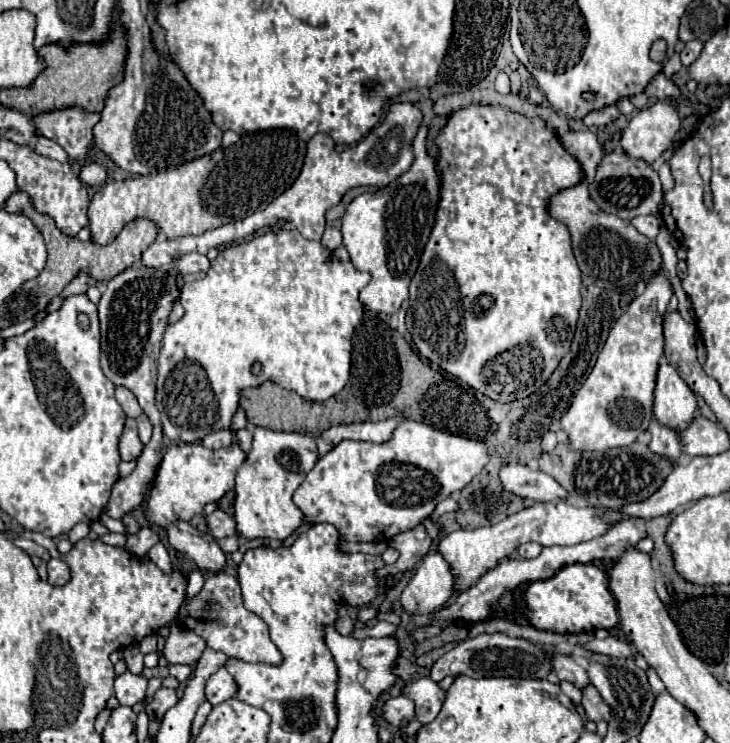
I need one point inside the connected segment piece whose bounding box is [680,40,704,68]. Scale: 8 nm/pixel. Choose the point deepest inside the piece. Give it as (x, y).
(692, 50)

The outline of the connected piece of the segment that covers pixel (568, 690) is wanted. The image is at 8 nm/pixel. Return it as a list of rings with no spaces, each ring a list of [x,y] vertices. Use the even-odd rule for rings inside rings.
[[[560,682],[560,688],[562,688],[562,692],[574,702],[574,706],[578,706],[580,704],[580,700],[582,700],[582,692],[574,686],[574,684],[568,684],[568,682]]]

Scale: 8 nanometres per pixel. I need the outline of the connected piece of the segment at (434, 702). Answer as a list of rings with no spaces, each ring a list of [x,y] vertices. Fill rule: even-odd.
[[[428,676],[408,682],[402,688],[402,694],[408,696],[414,702],[416,720],[420,724],[432,722],[438,716],[438,712],[440,712],[440,708],[444,704],[444,690]]]

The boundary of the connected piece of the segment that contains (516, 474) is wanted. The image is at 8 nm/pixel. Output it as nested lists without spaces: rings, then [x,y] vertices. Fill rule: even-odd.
[[[506,464],[500,470],[500,480],[508,492],[514,492],[522,498],[548,502],[568,496],[568,492],[552,476],[542,470],[530,470],[522,464]]]

